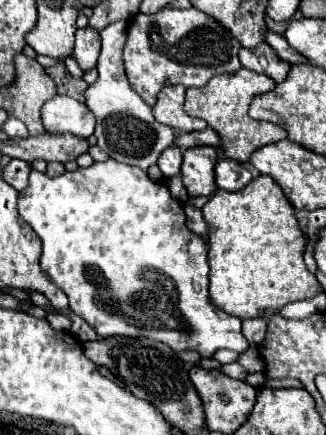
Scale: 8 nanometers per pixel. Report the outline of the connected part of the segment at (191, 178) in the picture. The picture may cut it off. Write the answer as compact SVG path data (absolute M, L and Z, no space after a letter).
M203 145L193 147L183 153L183 165L181 165L181 179L189 193L189 197L199 195L213 195L215 193L215 179L213 179L213 167L217 163L217 149Z

